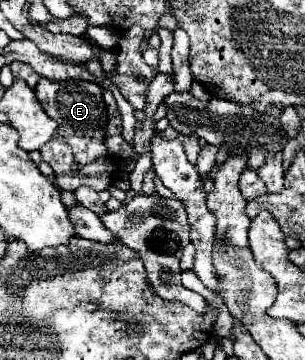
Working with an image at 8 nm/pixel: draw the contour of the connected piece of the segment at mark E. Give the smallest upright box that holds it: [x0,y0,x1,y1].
[35,78,113,192]

